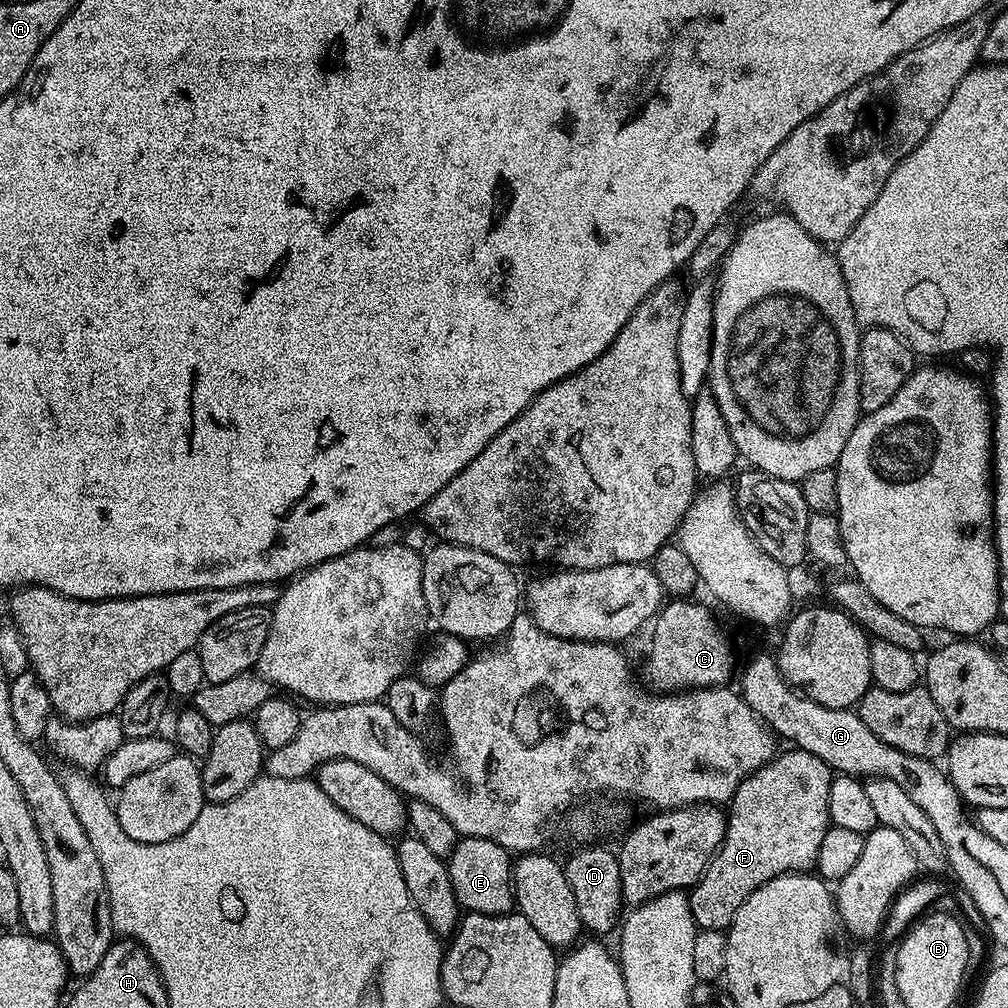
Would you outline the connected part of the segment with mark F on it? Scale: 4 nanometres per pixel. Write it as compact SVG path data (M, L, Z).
M801 748L787 751L773 756L770 763L763 764L757 772L746 777L732 795L720 850L700 875L700 881L687 893L690 914L694 914L697 929L723 933L731 926L738 906L742 906L744 899L758 890L758 886L790 872L811 873L815 869L818 846L822 846L822 838L826 838L826 830L830 827L828 803L834 773L822 758L814 758L814 754L803 752Z

